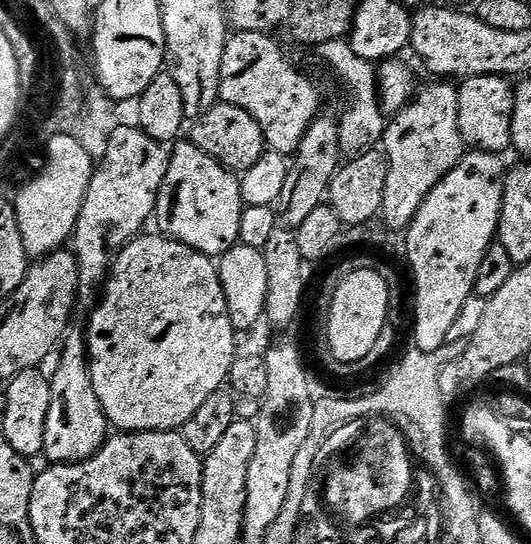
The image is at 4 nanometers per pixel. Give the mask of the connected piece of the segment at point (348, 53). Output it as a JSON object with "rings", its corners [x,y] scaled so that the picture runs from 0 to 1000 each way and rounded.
{"rings":[[[629,72],[621,79],[606,79],[599,85],[599,97],[625,118],[627,131],[640,140],[650,160],[663,164],[663,188],[657,189],[648,215],[638,217],[642,283],[661,292],[678,287],[680,281],[706,276],[721,261],[733,224],[716,195],[716,178],[710,171],[710,121],[682,108],[655,72]]]}

